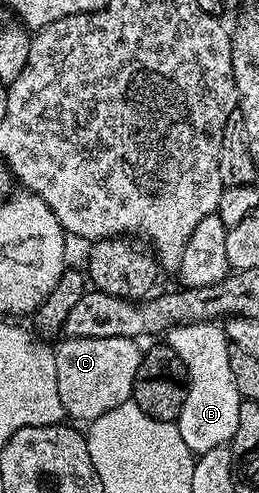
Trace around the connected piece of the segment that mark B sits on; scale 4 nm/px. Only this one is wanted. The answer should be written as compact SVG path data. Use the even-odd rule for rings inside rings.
M183 321L166 332L165 342L187 367L187 396L177 420L185 445L189 445L192 453L202 453L230 444L237 433L241 396L233 377L233 369L229 365L232 344L226 330L215 321Z

